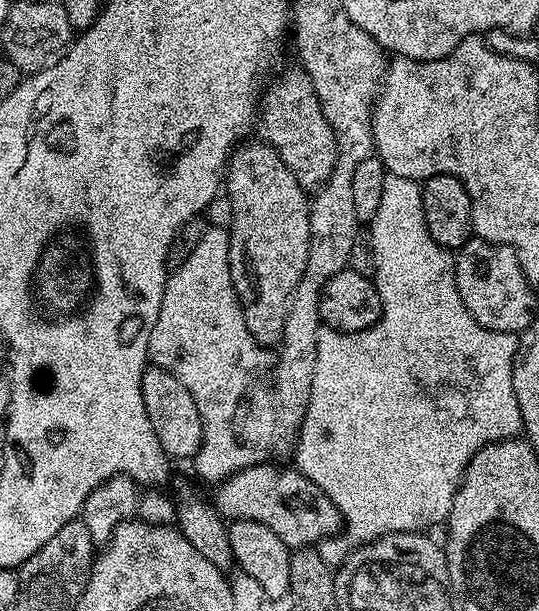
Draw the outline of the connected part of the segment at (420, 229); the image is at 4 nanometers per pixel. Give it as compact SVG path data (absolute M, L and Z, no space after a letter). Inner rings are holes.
M388 174L384 178L384 195L380 197L380 210L376 210L376 218L370 221L368 229L375 255L375 274L372 279L380 294L382 316L374 323L374 327L363 332L338 332L325 326L318 331L316 374L312 378L312 394L300 437L300 448L306 451L306 456L296 461L296 467L309 480L316 482L316 486L320 486L324 494L328 494L328 498L336 505L347 523L359 522L362 526L383 526L382 530L388 534L422 532L440 523L441 520L442 523L449 521L452 502L456 498L470 459L486 444L517 437L523 431L520 406L517 405L516 393L513 390L514 361L519 337L513 332L488 330L480 326L480 322L476 322L472 314L468 314L456 290L454 256L438 245L432 234L428 234L428 226L424 222L422 184L419 181Z

